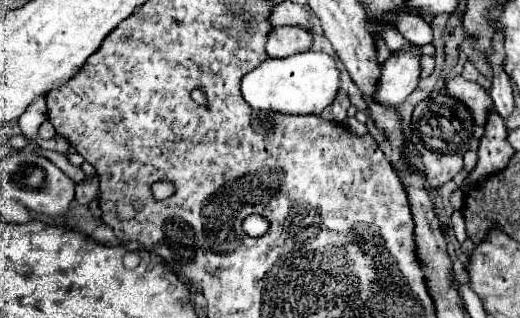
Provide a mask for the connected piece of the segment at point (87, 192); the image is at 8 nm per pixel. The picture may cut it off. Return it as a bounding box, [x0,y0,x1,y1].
[75,184,97,204]

